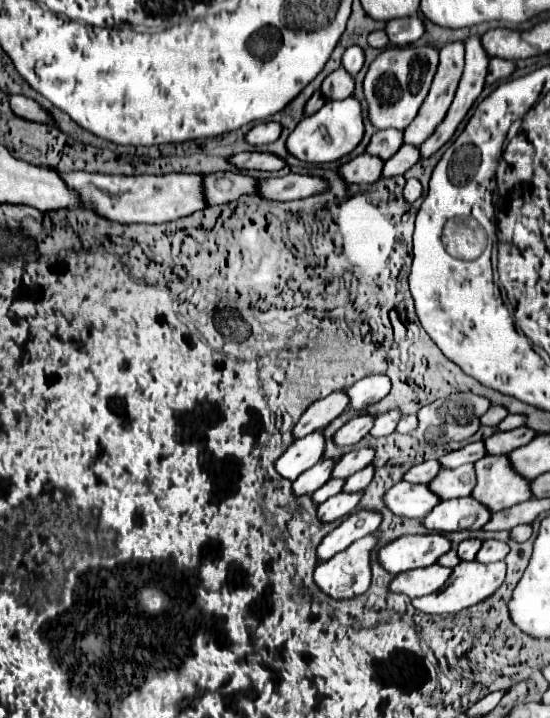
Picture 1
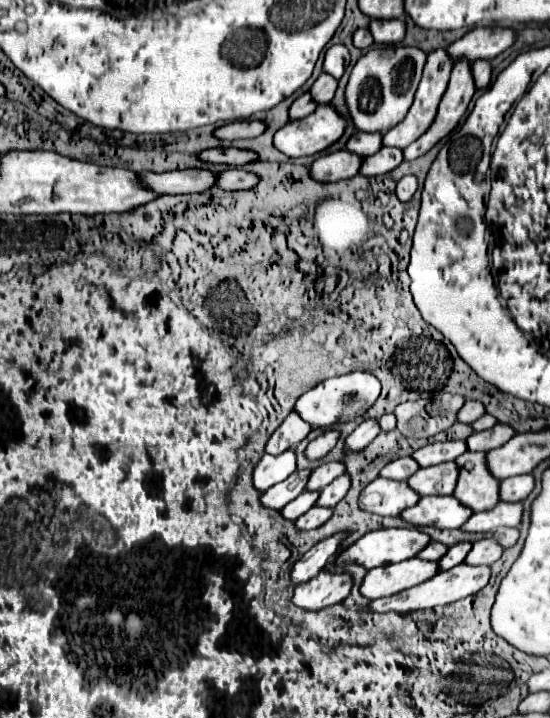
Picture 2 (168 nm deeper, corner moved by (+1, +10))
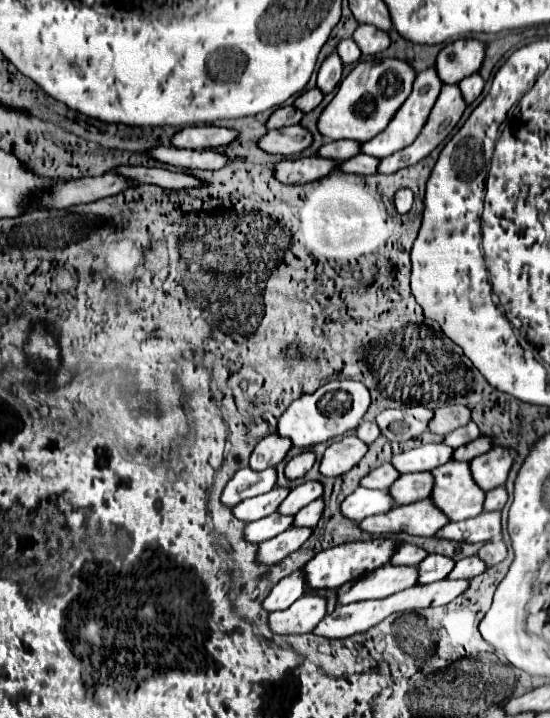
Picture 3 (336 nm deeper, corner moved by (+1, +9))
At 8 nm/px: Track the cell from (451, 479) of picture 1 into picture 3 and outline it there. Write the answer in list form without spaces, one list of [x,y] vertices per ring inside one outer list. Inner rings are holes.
[[[430,471],[424,473],[406,473],[390,487],[390,493],[398,505],[428,499],[434,489],[434,477]]]

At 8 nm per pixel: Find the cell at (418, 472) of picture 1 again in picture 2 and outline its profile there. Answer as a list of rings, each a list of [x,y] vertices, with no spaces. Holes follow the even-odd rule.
[[[410,456],[408,458],[396,458],[380,470],[380,476],[390,478],[390,480],[408,480],[408,476],[412,476],[418,468],[420,466]]]

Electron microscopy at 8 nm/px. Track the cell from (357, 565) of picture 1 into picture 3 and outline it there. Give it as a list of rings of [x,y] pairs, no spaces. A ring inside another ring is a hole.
[[[314,593],[302,595],[294,605],[284,611],[270,613],[270,629],[274,633],[306,633],[312,631],[320,619],[326,615],[326,599]]]

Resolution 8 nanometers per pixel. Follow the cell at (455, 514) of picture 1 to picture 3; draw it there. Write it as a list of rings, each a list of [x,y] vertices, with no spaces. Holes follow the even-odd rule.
[[[432,499],[414,501],[408,505],[396,505],[384,515],[372,515],[360,521],[360,529],[370,535],[386,535],[406,531],[410,535],[426,535],[440,531],[448,525],[448,517],[432,505]]]

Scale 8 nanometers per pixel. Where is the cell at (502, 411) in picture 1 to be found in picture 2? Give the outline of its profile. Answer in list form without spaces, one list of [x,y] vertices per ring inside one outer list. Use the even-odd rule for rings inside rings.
[[[464,402],[464,406],[460,408],[460,412],[456,412],[456,422],[464,422],[464,424],[472,424],[474,420],[478,420],[484,414],[484,406],[480,402]]]

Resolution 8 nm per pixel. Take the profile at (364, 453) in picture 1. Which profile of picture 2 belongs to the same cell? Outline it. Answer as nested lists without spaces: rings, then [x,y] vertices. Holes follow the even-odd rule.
[[[330,462],[330,464],[322,464],[318,466],[306,484],[306,490],[322,490],[324,486],[328,486],[334,478],[338,478],[340,474],[344,474],[344,464],[342,462]]]

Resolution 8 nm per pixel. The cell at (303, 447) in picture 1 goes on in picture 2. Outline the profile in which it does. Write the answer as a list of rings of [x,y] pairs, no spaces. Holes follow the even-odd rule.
[[[288,450],[280,456],[270,456],[270,454],[264,454],[254,472],[252,472],[252,484],[258,492],[264,492],[268,490],[270,486],[282,482],[284,478],[288,478],[292,472],[296,470],[296,454],[294,450]]]

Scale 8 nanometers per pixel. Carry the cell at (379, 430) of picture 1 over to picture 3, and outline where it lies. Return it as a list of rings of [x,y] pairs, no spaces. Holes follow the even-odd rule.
[[[348,433],[336,439],[324,453],[320,463],[320,473],[326,477],[340,477],[350,471],[368,451],[368,445],[356,437],[356,433]]]

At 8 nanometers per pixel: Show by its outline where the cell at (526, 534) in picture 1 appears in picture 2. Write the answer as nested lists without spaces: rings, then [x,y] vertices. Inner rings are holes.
[[[498,528],[492,536],[502,548],[510,548],[518,540],[518,528]]]

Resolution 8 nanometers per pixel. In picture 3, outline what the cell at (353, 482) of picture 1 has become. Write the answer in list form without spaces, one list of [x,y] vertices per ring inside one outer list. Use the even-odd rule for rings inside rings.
[[[318,497],[316,501],[308,503],[304,509],[300,509],[294,515],[294,525],[300,525],[300,527],[316,527],[316,523],[322,517],[322,513],[324,513],[324,499]]]

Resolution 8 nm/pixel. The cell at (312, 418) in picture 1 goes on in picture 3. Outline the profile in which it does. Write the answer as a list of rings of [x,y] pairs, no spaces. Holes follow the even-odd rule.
[[[278,433],[266,435],[254,449],[252,457],[250,457],[250,467],[260,471],[260,469],[268,469],[268,467],[276,467],[286,453],[290,451],[292,441],[288,437],[282,437]]]

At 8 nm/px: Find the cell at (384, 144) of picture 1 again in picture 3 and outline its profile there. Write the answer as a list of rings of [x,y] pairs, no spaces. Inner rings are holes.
[[[340,139],[340,141],[326,141],[326,145],[318,151],[318,155],[328,157],[328,159],[336,159],[336,161],[346,161],[354,155],[360,153],[360,141],[348,141],[348,139]]]

